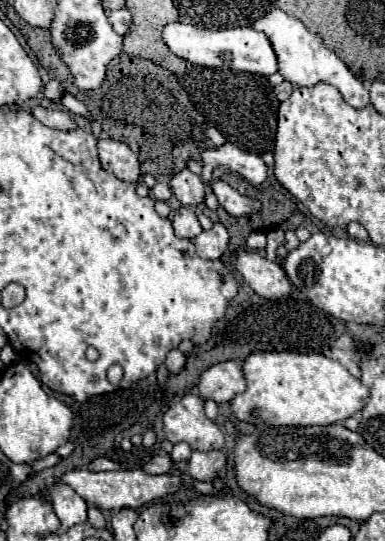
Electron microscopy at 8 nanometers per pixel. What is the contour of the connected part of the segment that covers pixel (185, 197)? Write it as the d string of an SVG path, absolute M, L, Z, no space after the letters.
M187 167L173 175L171 179L171 189L175 197L185 205L185 207L195 207L205 199L205 183L201 181L199 175L189 171Z

